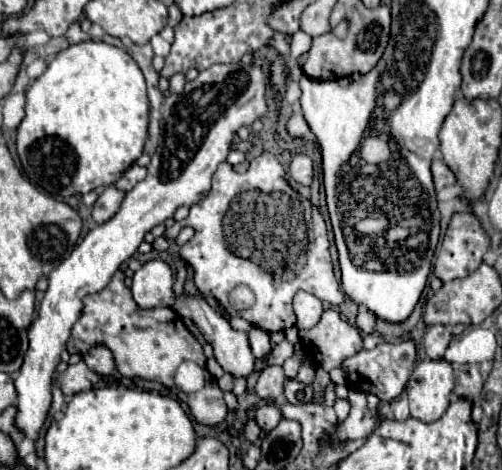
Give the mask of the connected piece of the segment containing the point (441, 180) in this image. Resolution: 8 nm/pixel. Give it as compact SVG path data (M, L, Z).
M439 155L433 159L431 171L433 171L433 181L435 181L435 189L437 189L437 191L443 189L445 185L451 185L451 183L457 181L455 175L453 175L453 171L445 165L445 161L443 161Z

